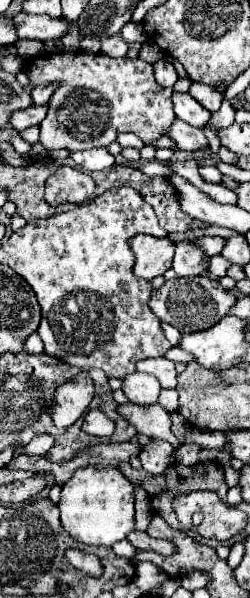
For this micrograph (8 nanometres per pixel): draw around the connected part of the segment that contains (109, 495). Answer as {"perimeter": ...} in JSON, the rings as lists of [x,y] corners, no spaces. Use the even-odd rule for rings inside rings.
{"perimeter":[[[89,466],[77,470],[61,490],[61,524],[79,542],[95,546],[111,546],[123,540],[135,528],[133,484],[111,466]]]}

